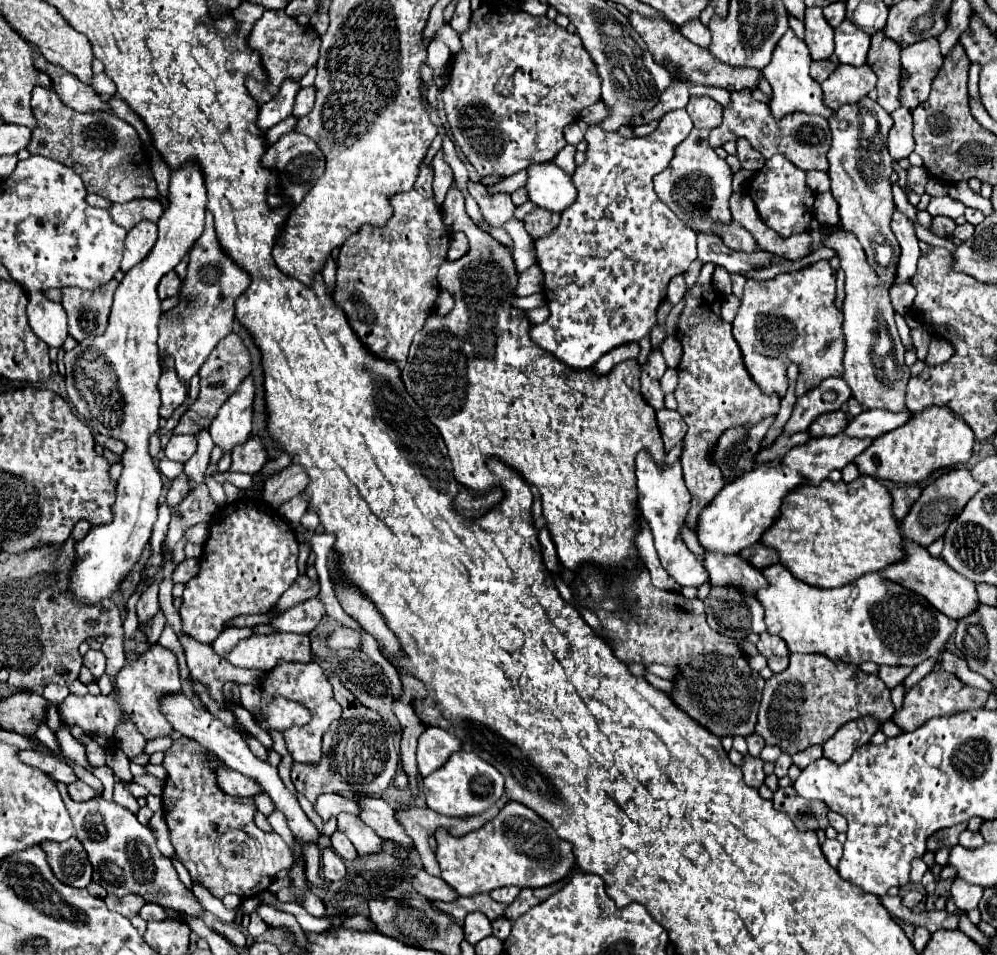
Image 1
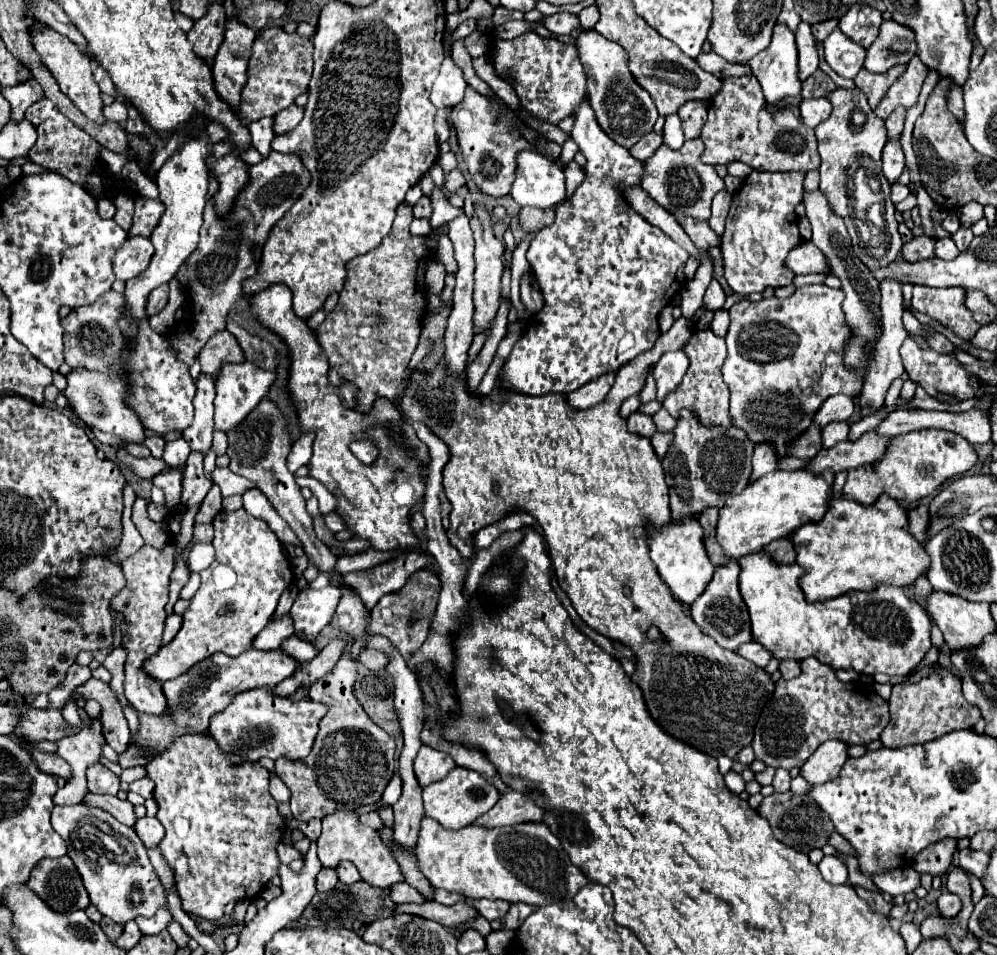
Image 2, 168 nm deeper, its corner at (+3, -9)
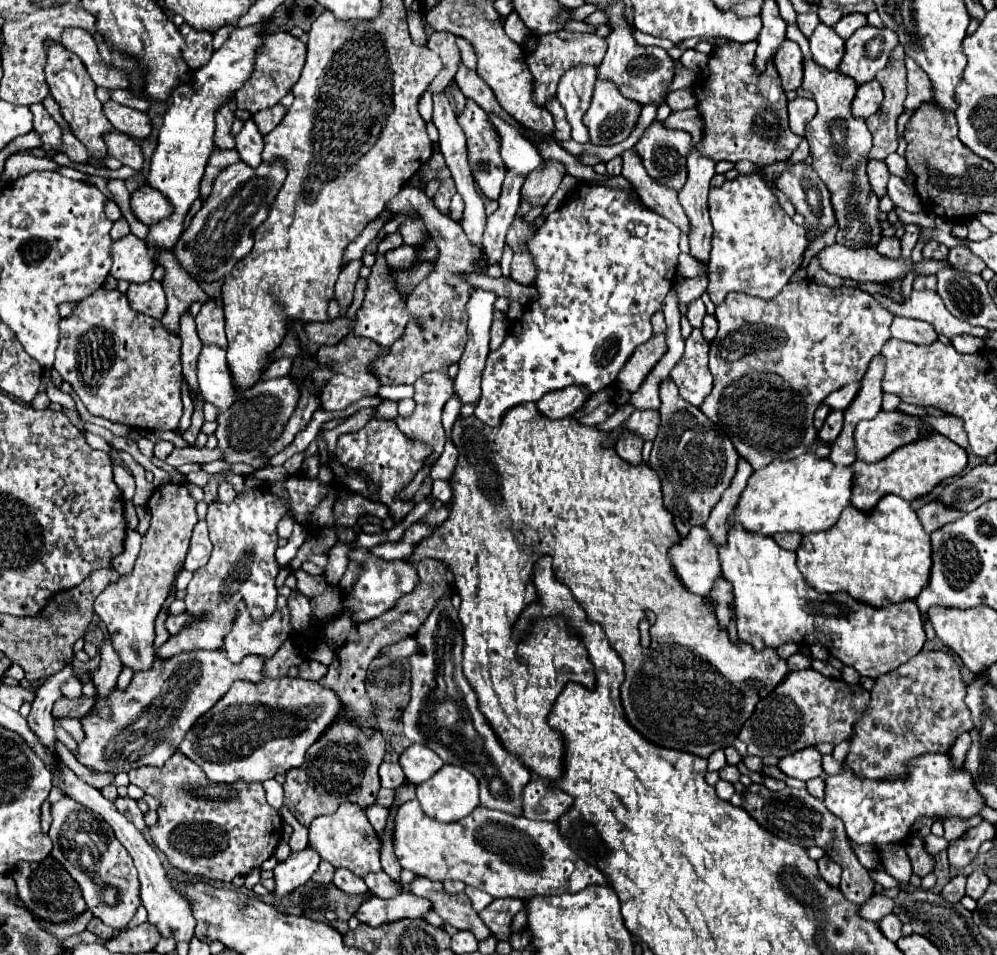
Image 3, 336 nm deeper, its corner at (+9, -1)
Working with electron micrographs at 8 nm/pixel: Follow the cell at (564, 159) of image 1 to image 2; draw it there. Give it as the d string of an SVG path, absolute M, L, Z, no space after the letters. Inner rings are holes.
M568 139L564 145L562 145L562 153L560 153L560 161L564 163L564 165L568 165L572 159L574 159L574 155L578 153L578 147L576 147L576 143L572 141L572 139Z

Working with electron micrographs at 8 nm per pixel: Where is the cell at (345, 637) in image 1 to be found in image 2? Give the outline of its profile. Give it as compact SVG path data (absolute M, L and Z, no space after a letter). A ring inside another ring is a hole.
M364 647L364 649L356 655L356 661L358 661L360 665L372 669L372 671L380 671L380 669L384 669L384 663L388 663L388 657L386 657L384 653L380 653L380 651L374 651L374 649Z

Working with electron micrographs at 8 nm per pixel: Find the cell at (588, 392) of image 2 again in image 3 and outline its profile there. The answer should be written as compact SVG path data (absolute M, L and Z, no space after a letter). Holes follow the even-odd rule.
M566 387L566 391L554 391L538 401L538 411L546 419L564 419L582 407L582 391L578 387Z

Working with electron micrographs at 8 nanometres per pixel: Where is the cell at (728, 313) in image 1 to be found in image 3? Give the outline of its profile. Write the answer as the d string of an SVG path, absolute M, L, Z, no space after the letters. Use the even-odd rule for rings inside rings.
M706 315L706 317L704 317L704 327L702 327L704 339L706 339L706 341L712 341L714 335L716 335L716 331L718 331L718 321L716 321L716 317L714 317L714 315Z

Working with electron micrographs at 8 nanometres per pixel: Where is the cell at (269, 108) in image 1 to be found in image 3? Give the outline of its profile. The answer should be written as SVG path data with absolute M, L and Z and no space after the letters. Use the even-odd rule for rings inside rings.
M248 119L242 127L242 131L236 135L236 151L240 155L240 161L244 161L250 167L258 167L262 163L262 135L258 133L258 127L254 127L254 121Z

